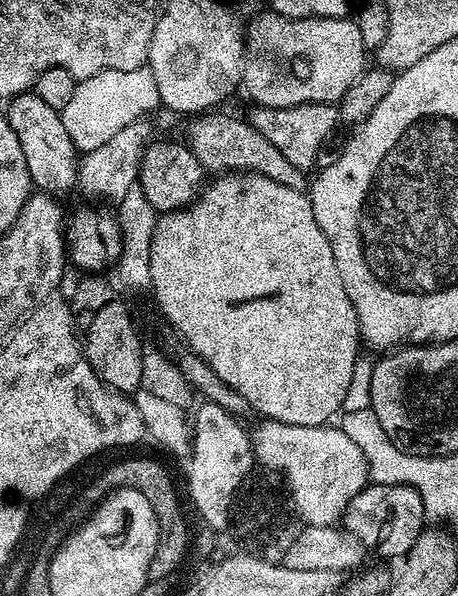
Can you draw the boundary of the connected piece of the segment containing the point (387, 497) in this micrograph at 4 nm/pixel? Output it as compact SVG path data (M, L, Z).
M370 483L355 495L352 503L348 503L341 524L363 544L366 551L375 549L382 557L402 559L422 534L427 521L424 499L420 499L412 487Z

